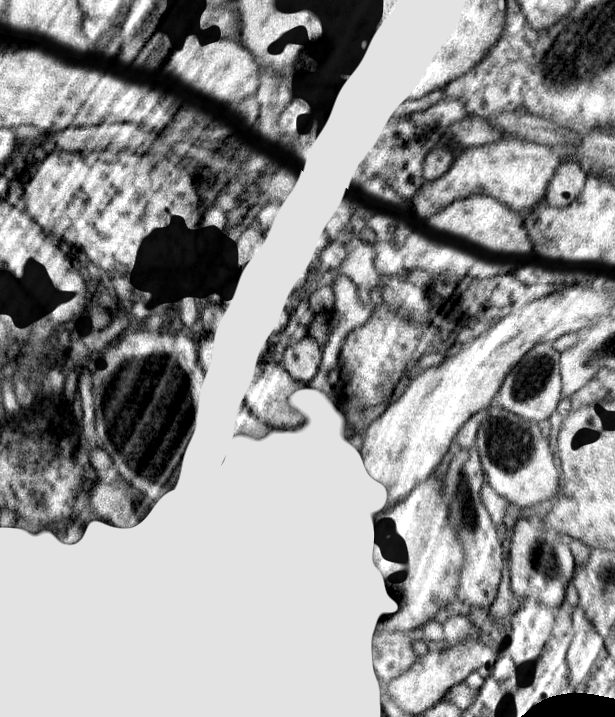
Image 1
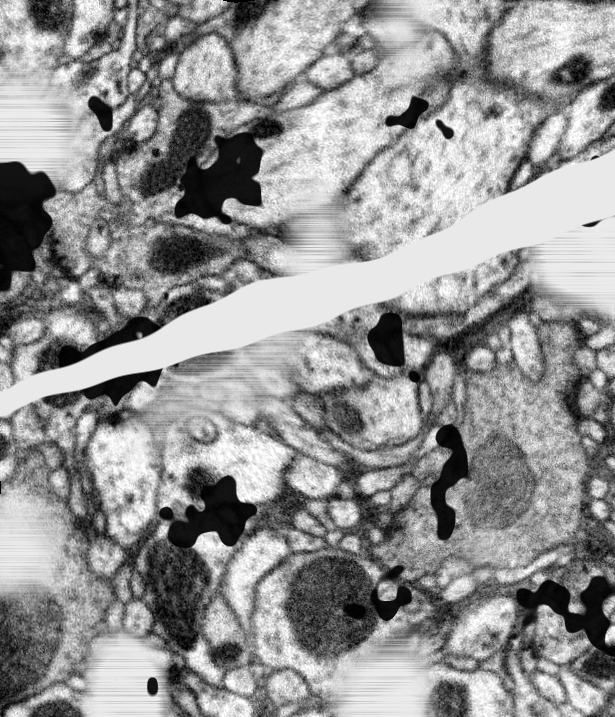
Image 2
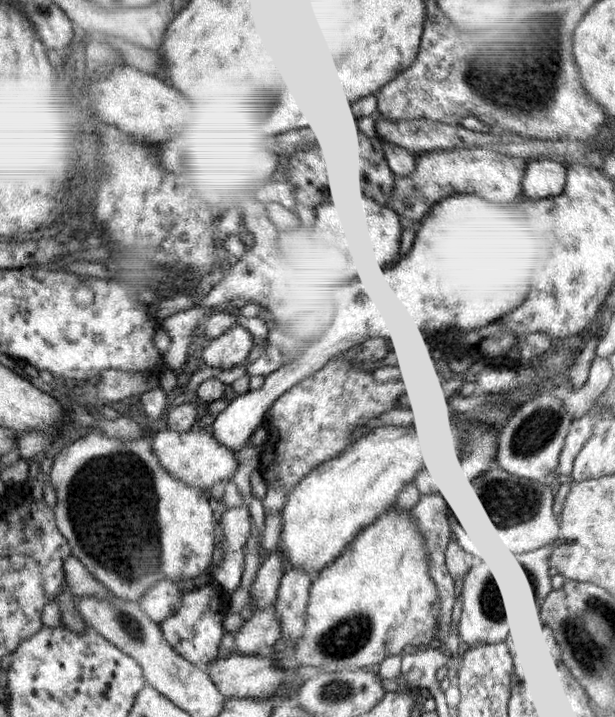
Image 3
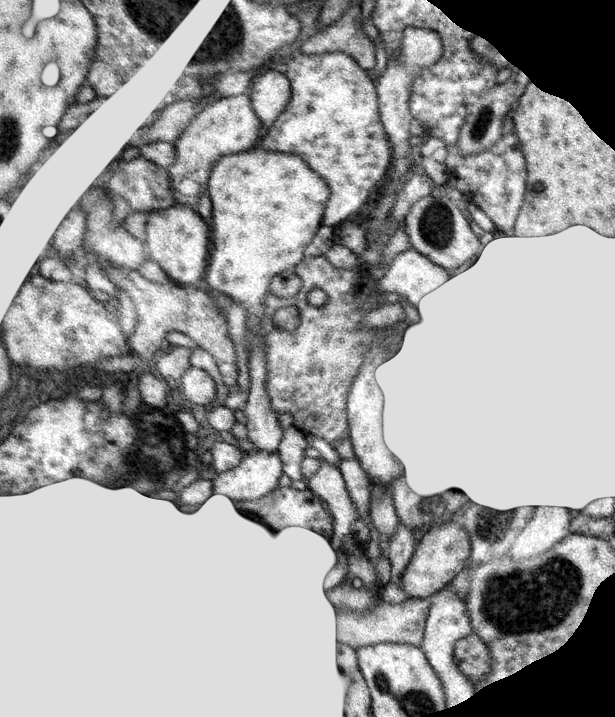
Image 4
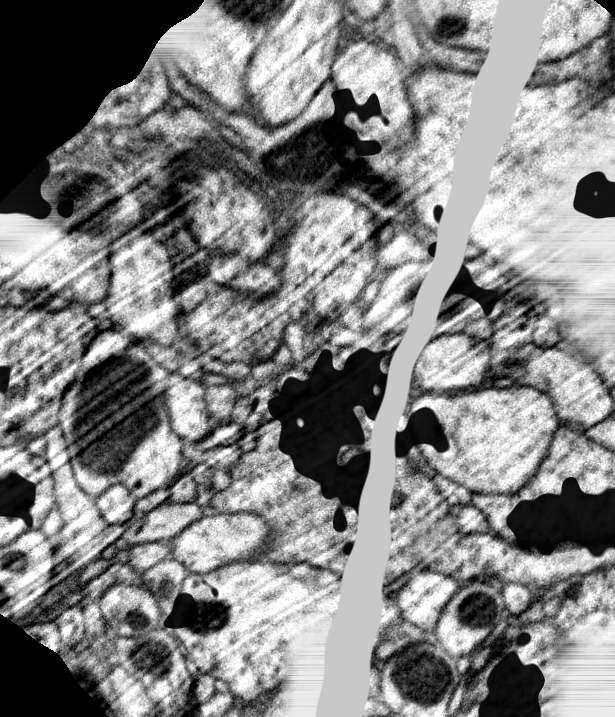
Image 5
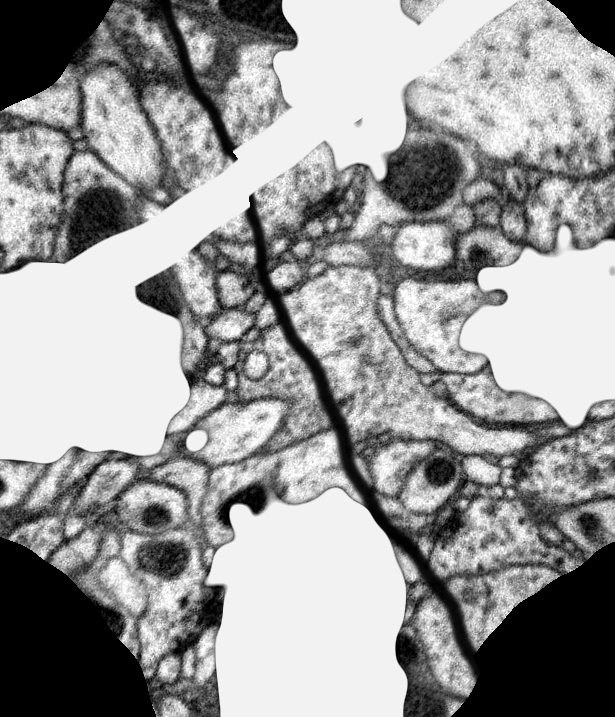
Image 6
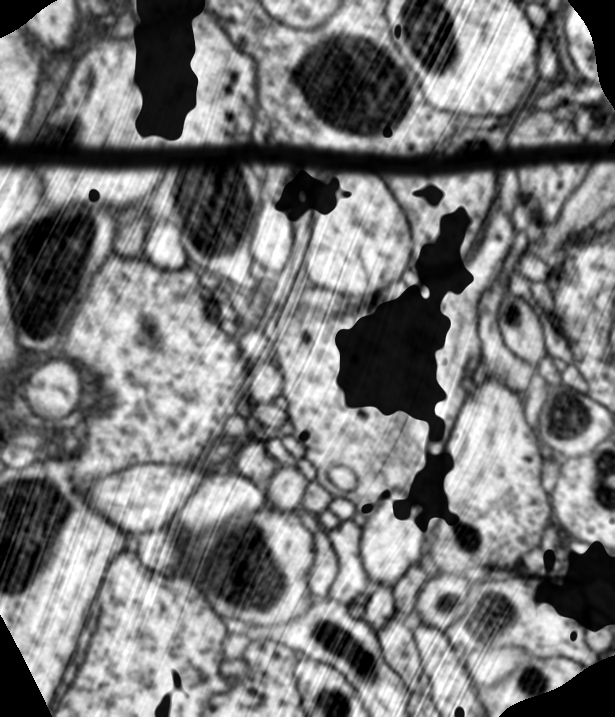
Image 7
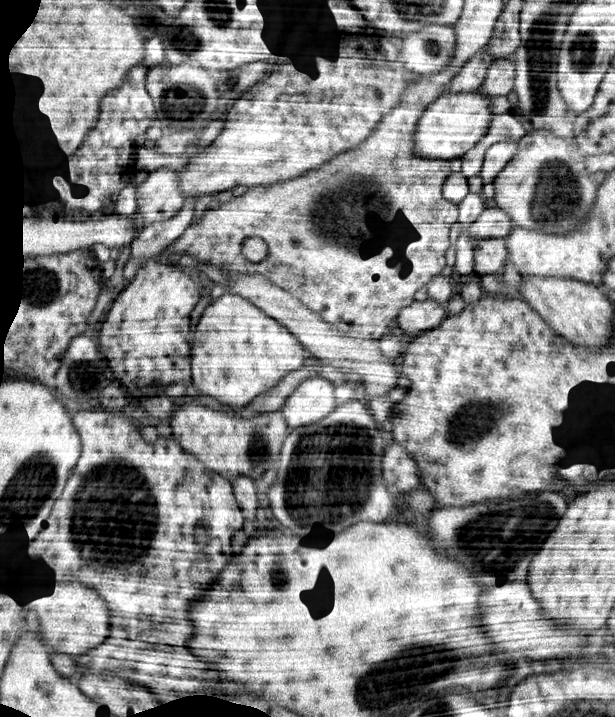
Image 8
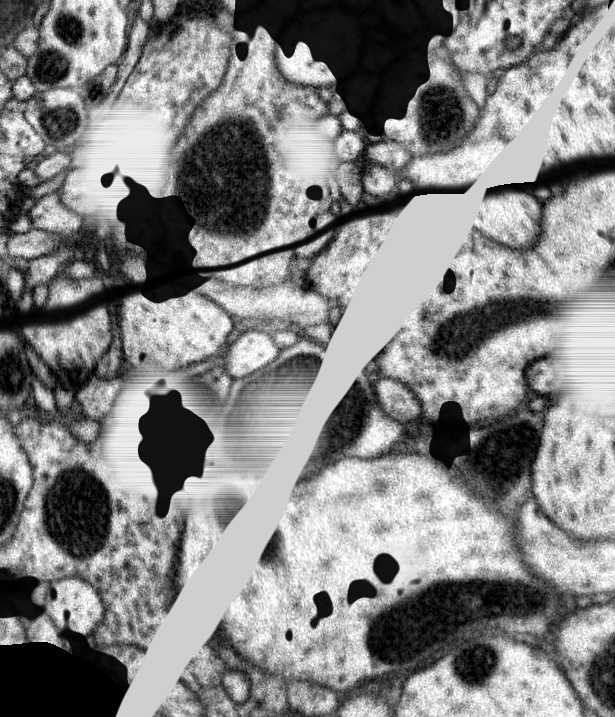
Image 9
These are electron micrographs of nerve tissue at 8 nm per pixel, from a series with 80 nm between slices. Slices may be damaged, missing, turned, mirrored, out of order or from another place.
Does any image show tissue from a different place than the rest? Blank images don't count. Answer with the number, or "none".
2

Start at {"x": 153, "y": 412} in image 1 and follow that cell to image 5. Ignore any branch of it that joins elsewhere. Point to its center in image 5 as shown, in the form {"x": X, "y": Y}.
{"x": 113, "y": 416}

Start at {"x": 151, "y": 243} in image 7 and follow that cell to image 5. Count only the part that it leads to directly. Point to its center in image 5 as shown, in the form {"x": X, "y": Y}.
{"x": 402, "y": 247}

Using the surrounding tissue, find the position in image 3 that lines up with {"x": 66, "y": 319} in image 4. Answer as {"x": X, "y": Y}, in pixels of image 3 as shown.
{"x": 172, "y": 233}

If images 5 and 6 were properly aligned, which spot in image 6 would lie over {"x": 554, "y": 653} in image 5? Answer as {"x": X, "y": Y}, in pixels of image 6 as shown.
{"x": 513, "y": 522}

